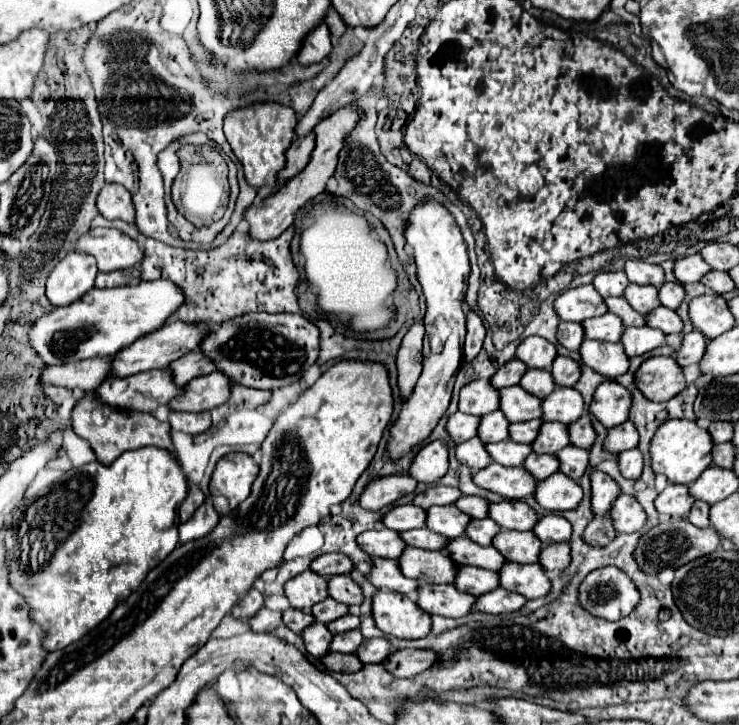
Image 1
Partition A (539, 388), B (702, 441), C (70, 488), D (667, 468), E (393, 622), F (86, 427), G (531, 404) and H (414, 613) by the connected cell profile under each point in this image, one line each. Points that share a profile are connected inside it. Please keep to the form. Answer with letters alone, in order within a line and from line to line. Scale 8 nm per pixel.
A
B D
C
E H
F
G

